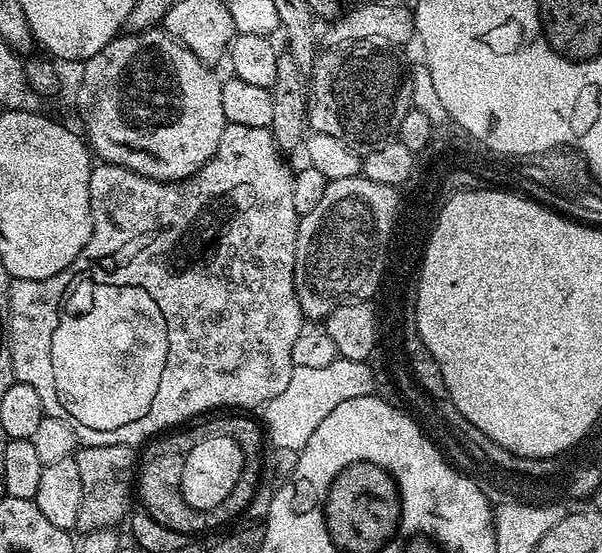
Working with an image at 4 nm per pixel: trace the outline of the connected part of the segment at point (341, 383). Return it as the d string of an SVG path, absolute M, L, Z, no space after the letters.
M339 357L332 361L332 365L319 365L316 369L295 367L292 377L288 377L287 387L277 397L272 397L272 401L268 401L260 411L260 423L269 446L300 452L304 445L308 445L308 437L316 433L317 427L324 422L324 417L328 417L328 413L332 413L332 409L337 409L343 401L375 394L370 366L369 362Z

